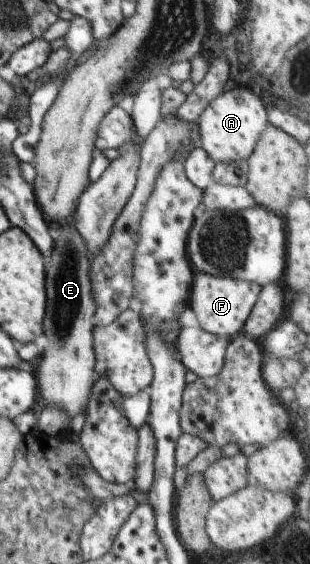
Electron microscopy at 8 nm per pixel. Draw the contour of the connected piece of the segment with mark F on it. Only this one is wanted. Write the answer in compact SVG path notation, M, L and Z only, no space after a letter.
M196 271L190 291L189 305L202 329L211 334L233 339L243 333L244 324L258 301L260 290L261 285L246 280L216 277Z

